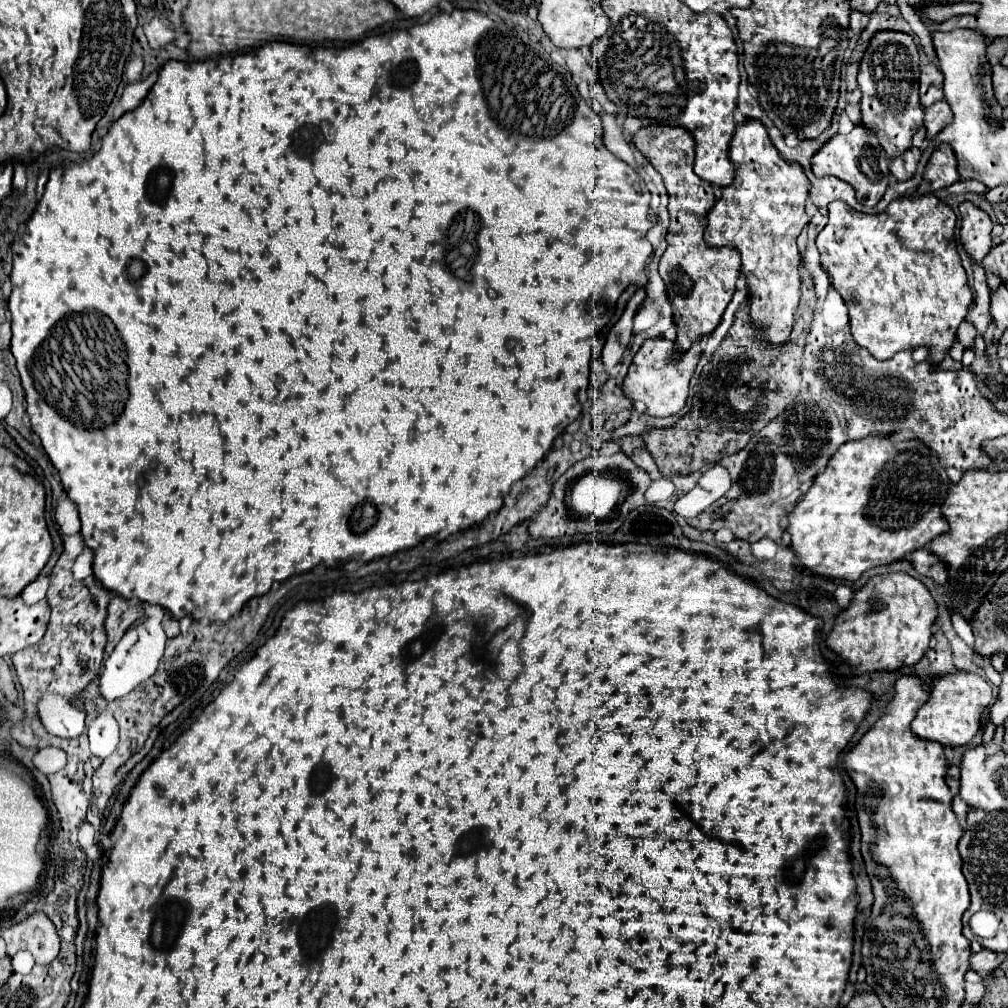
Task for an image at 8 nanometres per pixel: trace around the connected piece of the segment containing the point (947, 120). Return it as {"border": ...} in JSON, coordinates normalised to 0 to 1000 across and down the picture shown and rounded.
{"border":[[[932,99],[924,107],[918,107],[920,135],[930,135],[939,123],[943,123],[943,105],[938,99]]]}

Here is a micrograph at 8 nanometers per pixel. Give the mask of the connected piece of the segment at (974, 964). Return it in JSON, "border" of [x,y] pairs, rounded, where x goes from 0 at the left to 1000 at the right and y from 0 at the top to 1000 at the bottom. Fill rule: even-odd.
{"border":[[[973,942],[969,946],[963,946],[963,960],[969,966],[981,966],[987,960],[991,960],[997,950],[999,950],[999,946],[991,946],[991,944],[983,944],[983,942]]]}

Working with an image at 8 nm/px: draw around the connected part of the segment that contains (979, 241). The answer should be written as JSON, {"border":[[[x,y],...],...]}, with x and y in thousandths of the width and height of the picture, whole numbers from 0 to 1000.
{"border":[[[953,200],[953,240],[967,260],[973,260],[983,248],[983,216],[965,200]]]}

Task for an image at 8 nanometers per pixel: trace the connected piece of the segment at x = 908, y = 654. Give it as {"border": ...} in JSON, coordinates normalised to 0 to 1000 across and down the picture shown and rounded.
{"border":[[[888,567],[888,569],[876,569],[866,571],[860,575],[860,579],[848,587],[844,601],[836,605],[826,621],[826,627],[820,633],[820,641],[830,647],[836,655],[840,655],[850,667],[868,667],[868,665],[892,665],[894,661],[904,661],[922,643],[922,635],[926,631],[924,621],[930,615],[930,597],[926,595],[920,581],[902,571],[900,567]]]}

